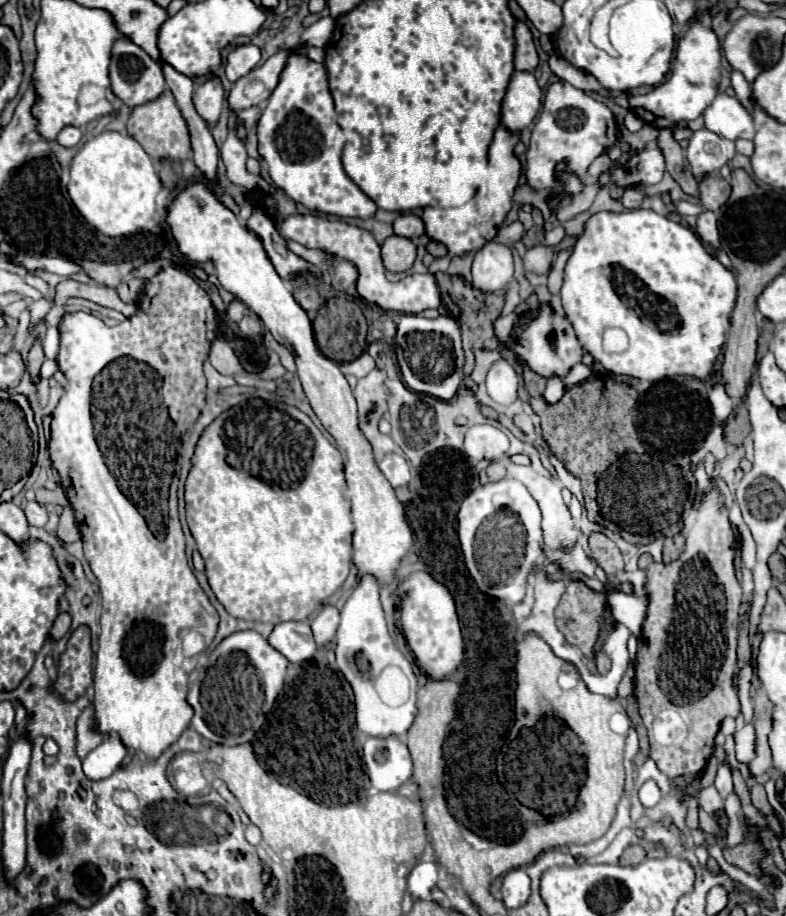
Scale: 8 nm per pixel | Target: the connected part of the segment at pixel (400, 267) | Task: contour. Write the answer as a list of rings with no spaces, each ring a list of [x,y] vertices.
[[[391,235],[385,239],[385,243],[381,245],[381,259],[387,271],[393,273],[401,273],[411,269],[413,261],[415,261],[415,245],[413,241],[399,237],[399,235]]]

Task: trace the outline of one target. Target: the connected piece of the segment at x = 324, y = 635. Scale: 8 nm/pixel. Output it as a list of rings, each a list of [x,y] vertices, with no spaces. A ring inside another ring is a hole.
[[[331,605],[323,607],[311,621],[311,631],[317,647],[325,647],[327,643],[331,643],[335,639],[337,627],[339,627],[339,611]]]

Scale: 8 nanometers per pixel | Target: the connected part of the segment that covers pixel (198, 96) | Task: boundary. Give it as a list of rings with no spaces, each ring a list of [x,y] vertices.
[[[217,77],[207,79],[193,95],[193,103],[197,107],[197,113],[209,123],[209,127],[215,127],[219,123],[221,107],[223,107],[223,87]]]

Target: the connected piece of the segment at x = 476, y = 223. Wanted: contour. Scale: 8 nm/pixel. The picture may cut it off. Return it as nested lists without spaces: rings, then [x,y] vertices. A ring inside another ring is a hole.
[[[499,125],[495,129],[495,139],[489,147],[489,165],[492,169],[492,178],[487,172],[481,173],[481,183],[479,191],[475,193],[473,201],[461,205],[461,207],[451,207],[451,209],[437,209],[437,207],[425,207],[423,209],[423,223],[425,223],[425,233],[433,239],[439,241],[447,247],[449,257],[465,257],[477,249],[481,249],[485,243],[493,241],[499,229],[503,227],[507,213],[511,211],[513,205],[513,193],[521,177],[521,161],[515,155],[515,145],[519,143],[521,133],[519,131],[509,131],[507,127]]]

